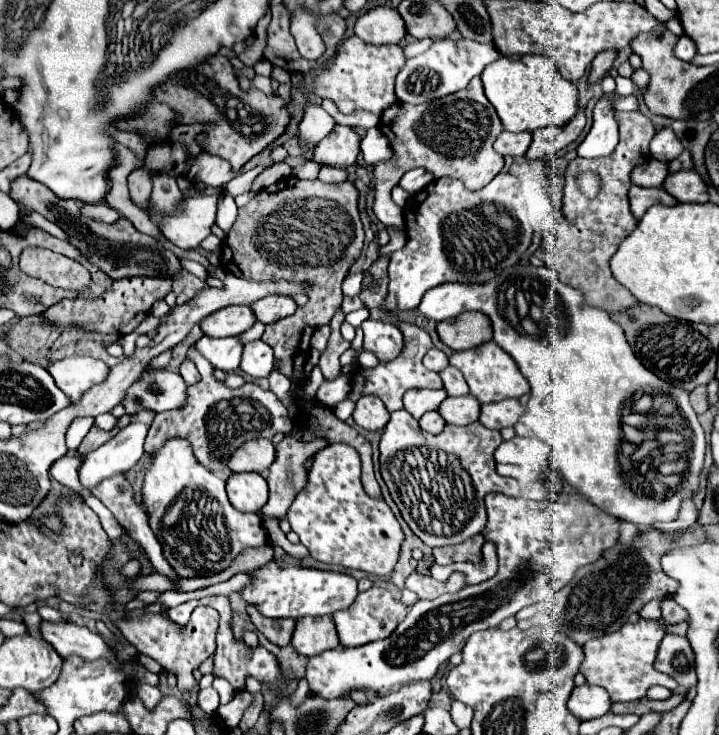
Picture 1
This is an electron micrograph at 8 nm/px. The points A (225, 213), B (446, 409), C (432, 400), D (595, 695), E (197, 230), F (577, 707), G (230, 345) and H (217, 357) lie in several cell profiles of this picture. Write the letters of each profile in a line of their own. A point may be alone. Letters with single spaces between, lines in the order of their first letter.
A
B
C
D F
E
G H

